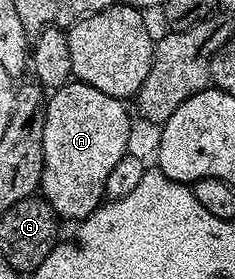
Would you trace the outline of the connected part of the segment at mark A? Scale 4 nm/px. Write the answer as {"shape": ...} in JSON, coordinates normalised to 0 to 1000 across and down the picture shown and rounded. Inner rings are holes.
{"shape":[[[289,294],[230,319],[196,348],[200,405],[191,409],[191,480],[183,484],[183,638],[174,699],[226,738],[234,771],[272,792],[332,796],[396,767],[447,717],[447,652],[464,638],[481,595],[545,556],[553,452],[562,405],[540,405],[540,373],[494,344],[430,337],[374,301]]]}

